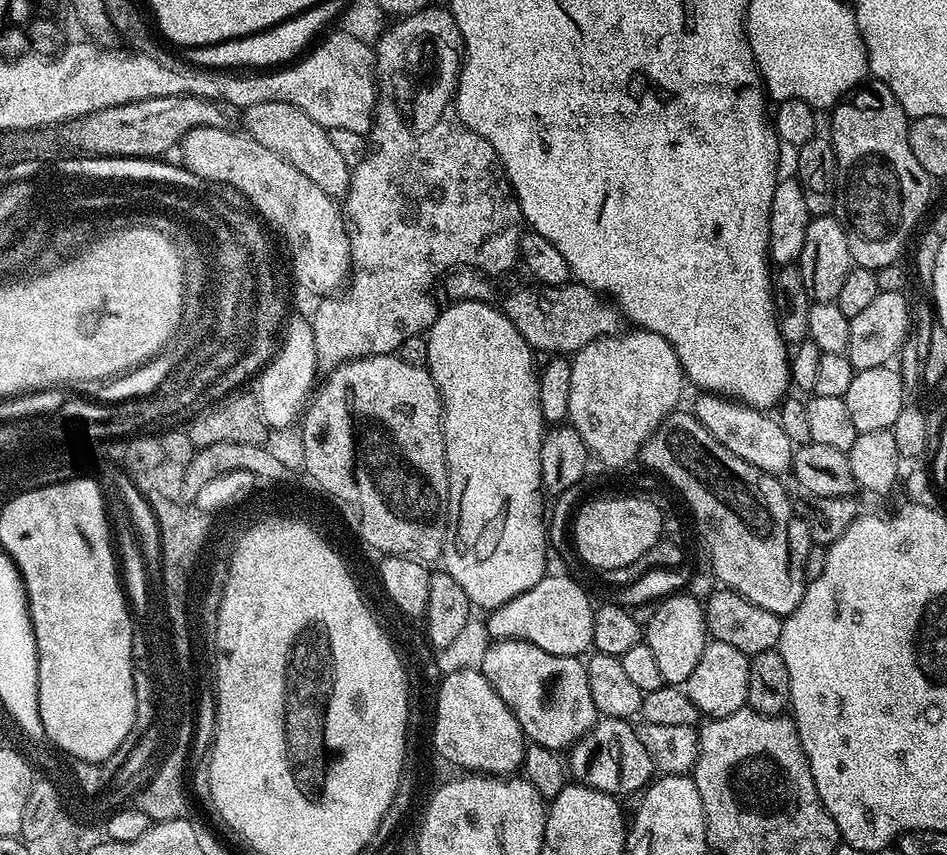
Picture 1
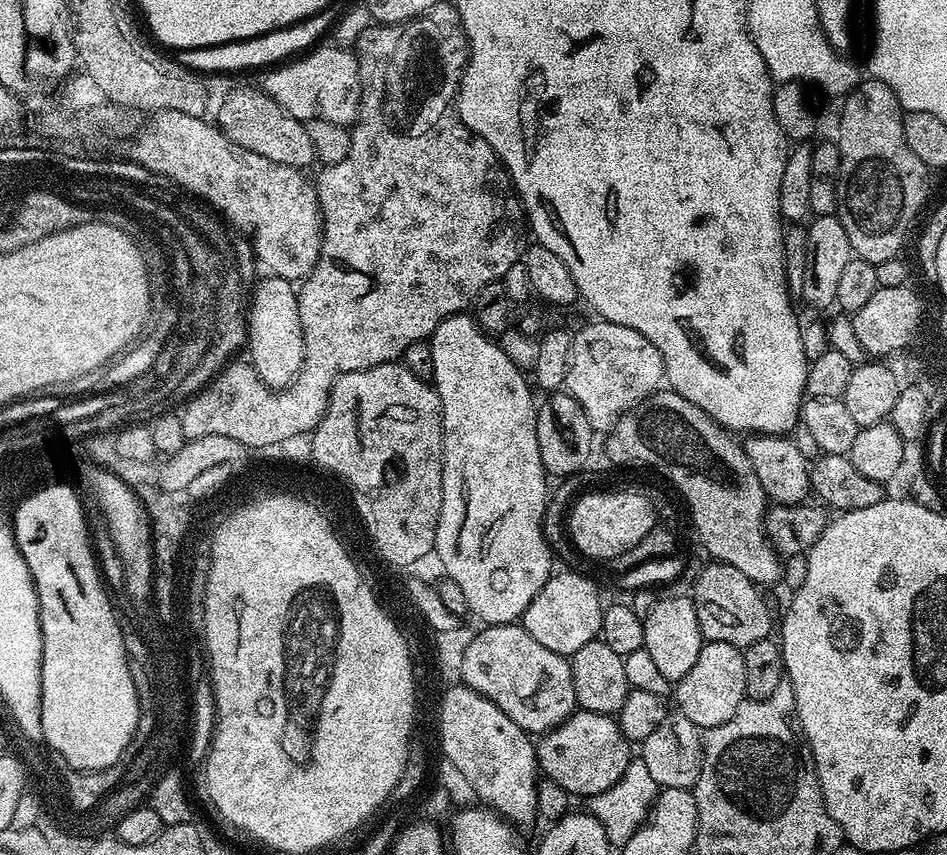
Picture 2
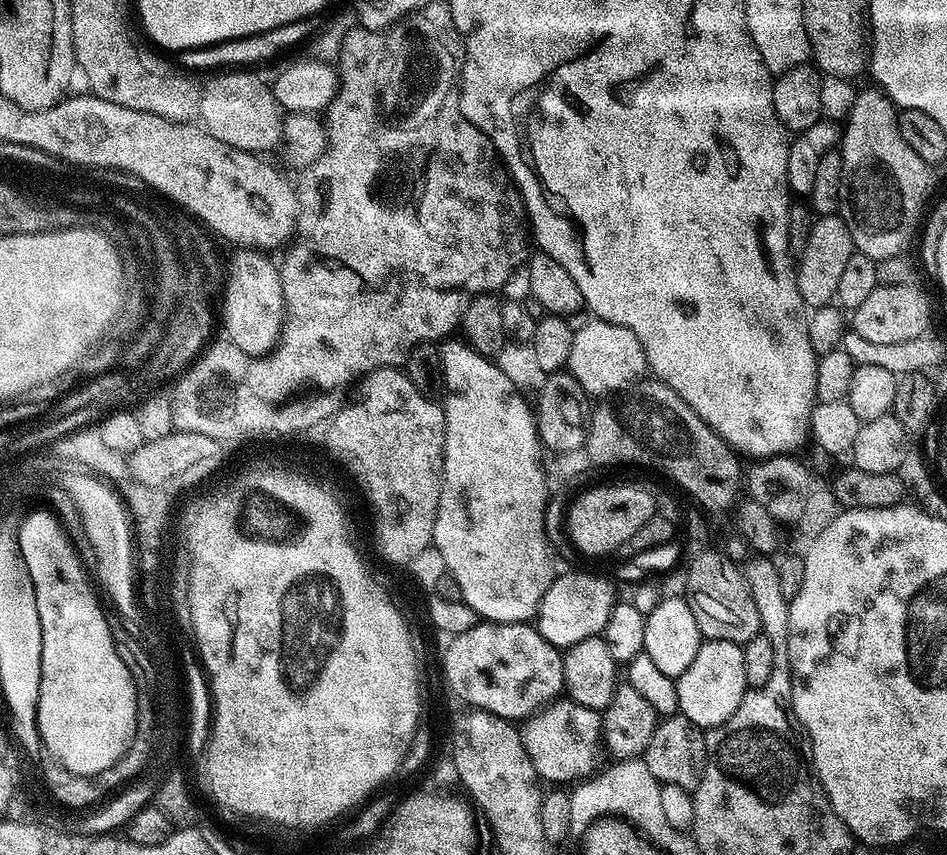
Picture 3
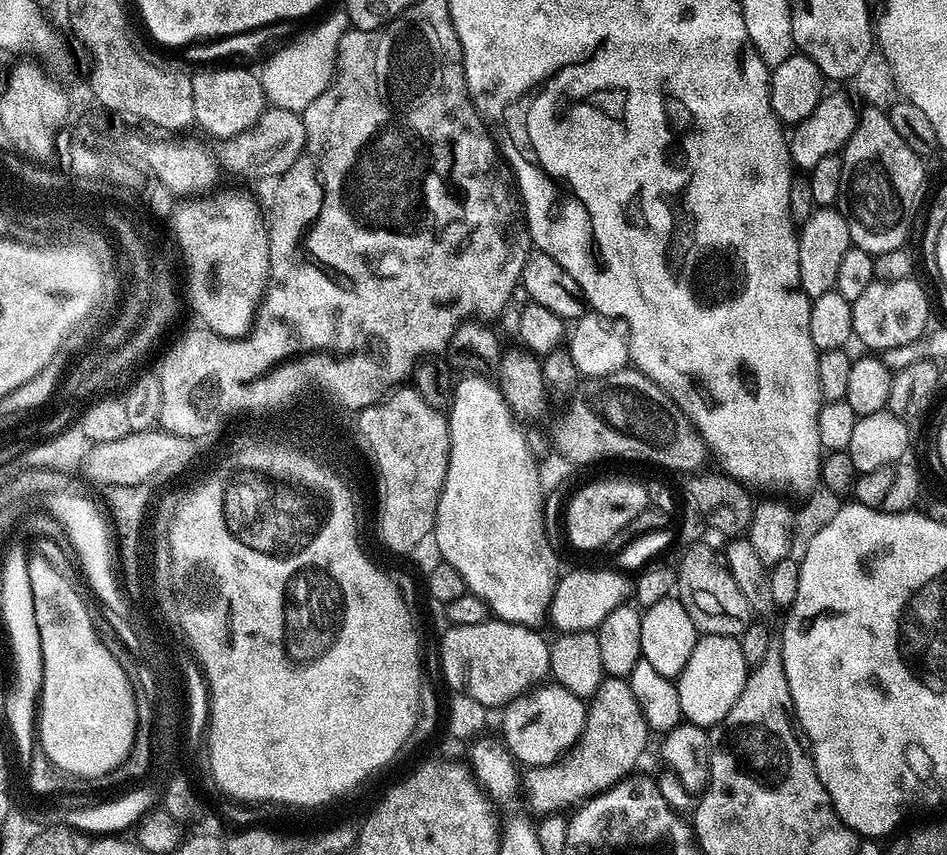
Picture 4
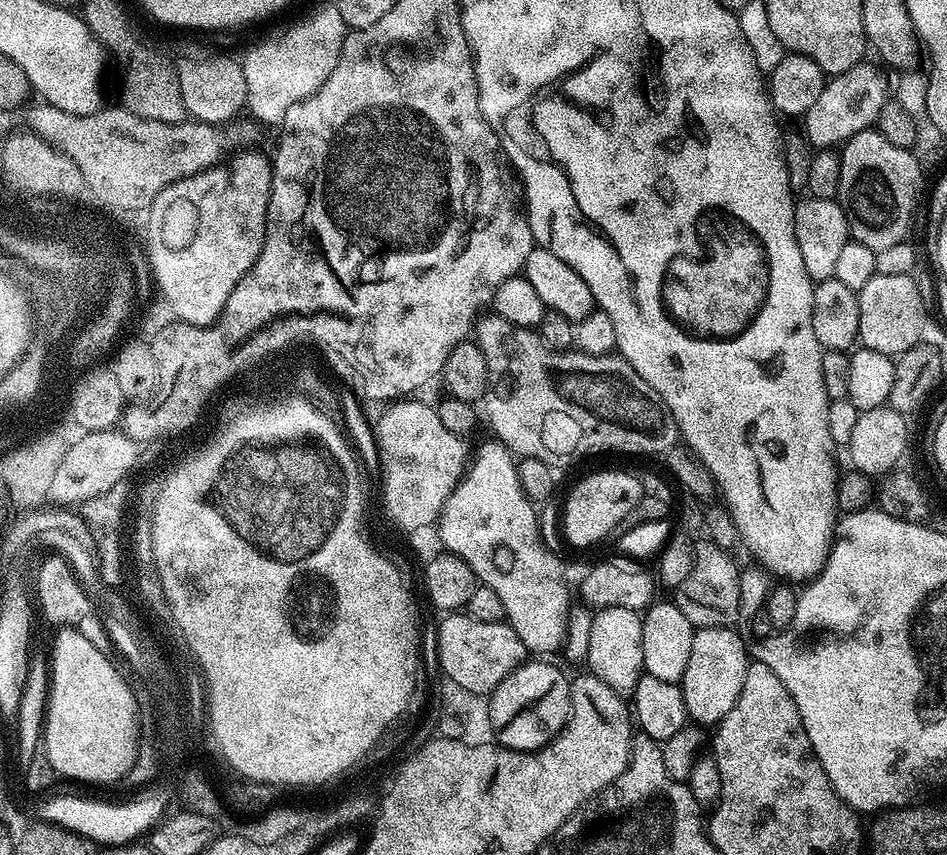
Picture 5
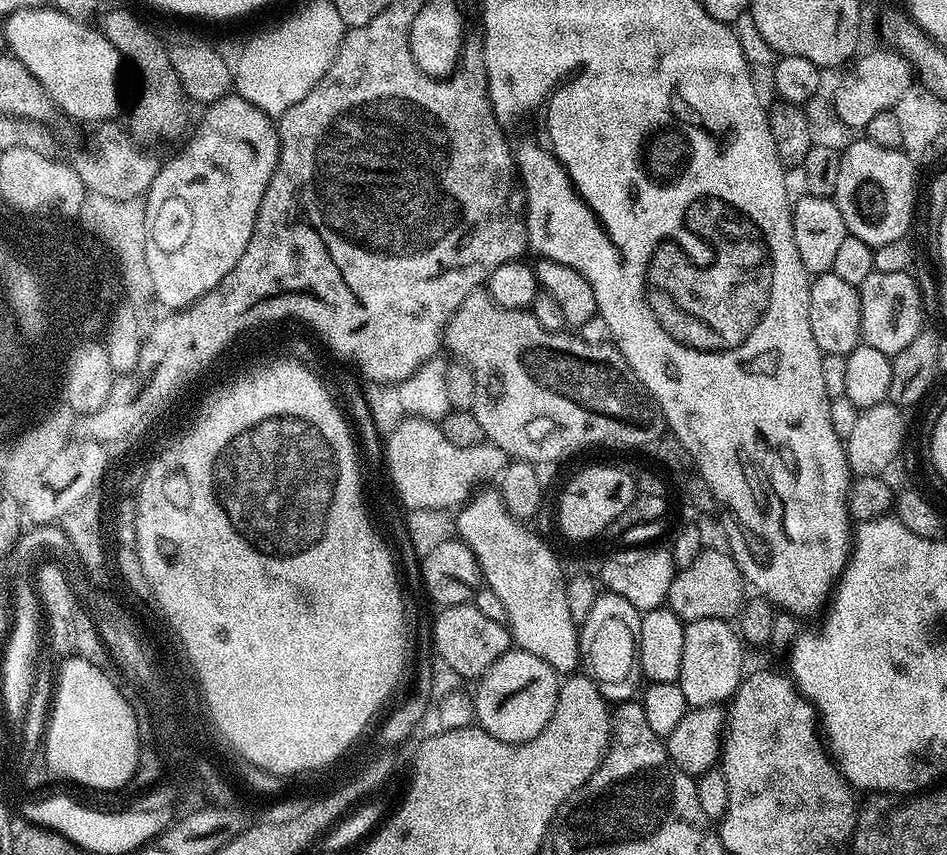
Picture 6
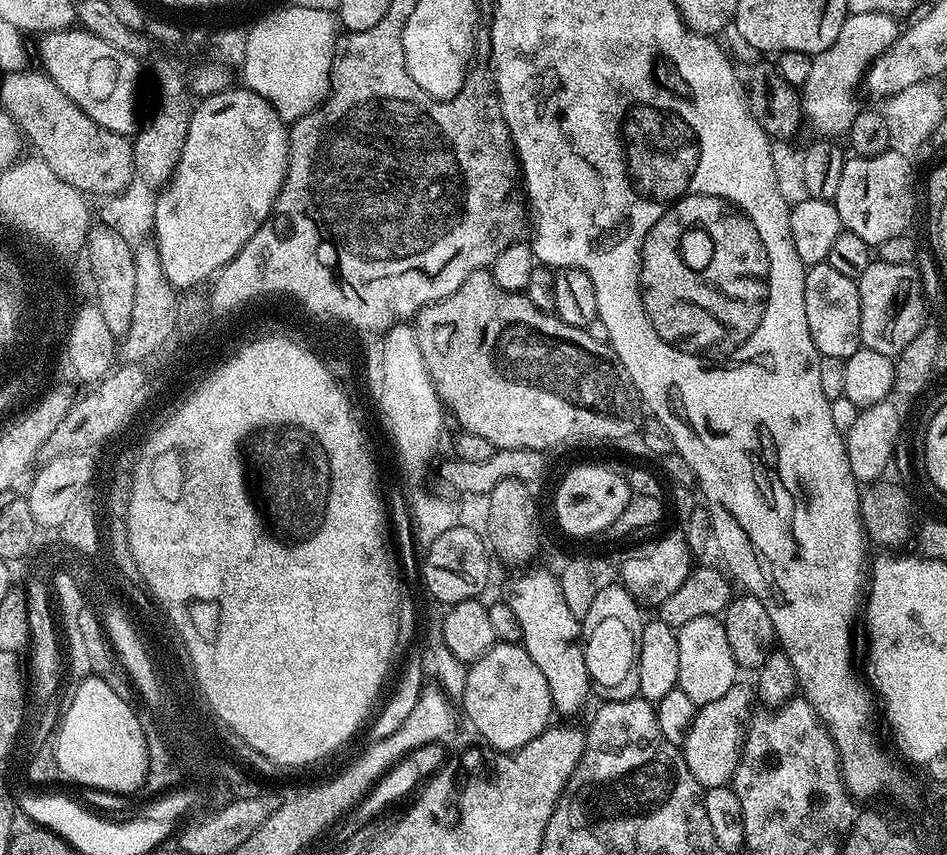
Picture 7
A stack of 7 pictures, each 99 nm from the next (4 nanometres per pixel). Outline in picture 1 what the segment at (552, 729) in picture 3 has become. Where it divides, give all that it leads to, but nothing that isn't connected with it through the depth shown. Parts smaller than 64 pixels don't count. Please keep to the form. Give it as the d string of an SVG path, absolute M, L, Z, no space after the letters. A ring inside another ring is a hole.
M609 716L597 719L593 728L577 744L567 749L566 768L575 783L602 790L617 798L632 795L635 797L643 793L652 783L657 771L650 754L646 754L642 742L638 742L635 727L628 720Z

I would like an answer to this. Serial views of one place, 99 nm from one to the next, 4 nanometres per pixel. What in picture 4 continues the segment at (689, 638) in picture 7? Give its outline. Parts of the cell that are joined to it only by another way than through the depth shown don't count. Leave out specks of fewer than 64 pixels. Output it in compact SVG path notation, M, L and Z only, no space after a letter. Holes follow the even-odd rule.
M701 635L686 666L675 677L684 720L709 730L722 722L722 718L730 714L730 706L738 702L738 694L742 694L742 686L746 686L749 671L750 661L742 654L742 646L737 637Z

